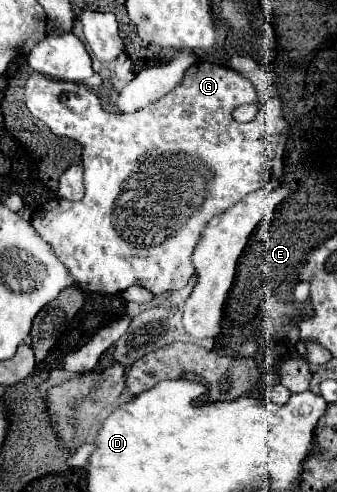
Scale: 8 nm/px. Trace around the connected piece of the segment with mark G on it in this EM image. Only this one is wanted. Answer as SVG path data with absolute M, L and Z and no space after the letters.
M199 62L193 64L191 68L187 68L181 84L177 84L169 94L165 94L163 98L151 102L149 106L131 112L131 114L123 114L123 112L105 112L101 108L99 98L85 86L79 82L63 82L63 80L55 80L55 78L47 78L43 74L31 74L25 82L25 104L29 108L29 112L39 118L43 124L49 126L49 130L55 136L67 136L73 138L75 142L79 142L83 146L83 170L85 170L85 196L79 202L71 202L71 200L63 200L63 198L53 198L47 204L39 206L33 214L31 224L35 226L37 234L47 240L53 250L57 252L59 260L67 266L67 270L73 274L75 282L79 284L81 290L87 292L101 292L101 294L119 294L123 290L127 290L129 286L143 286L147 290L151 290L155 296L163 294L163 292L171 292L171 290L179 290L183 288L189 278L193 276L193 268L191 268L191 250L195 248L195 240L199 240L203 228L207 226L207 222L225 212L229 206L233 206L237 200L241 200L243 196L247 196L249 192L255 192L259 188L263 188L271 178L274 166L285 165L285 150L287 150L287 140L289 140L289 124L283 118L281 110L275 110L269 104L263 104L259 100L259 92L255 88L253 82L249 82L245 76L241 76L239 72L231 70L231 68L223 68L219 64L209 64L209 62Z

